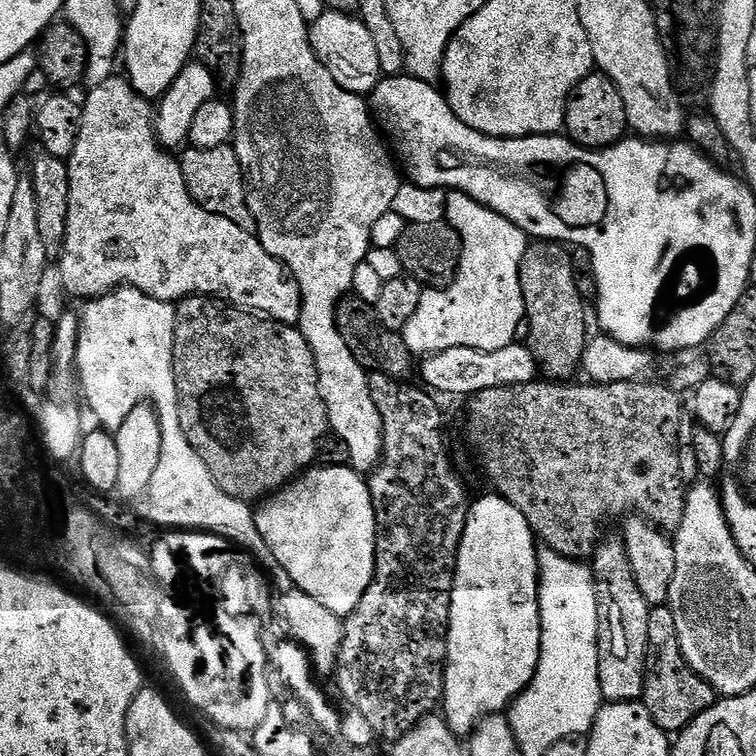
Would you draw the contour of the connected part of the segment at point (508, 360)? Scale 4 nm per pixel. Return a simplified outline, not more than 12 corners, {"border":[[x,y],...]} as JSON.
{"border":[[527,344],[434,352],[418,376],[433,393],[477,396],[529,384]]}

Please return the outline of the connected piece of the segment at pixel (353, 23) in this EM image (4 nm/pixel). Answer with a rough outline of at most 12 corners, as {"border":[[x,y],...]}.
{"border":[[326,10],[314,54],[342,90],[367,97],[382,79],[370,30]]}

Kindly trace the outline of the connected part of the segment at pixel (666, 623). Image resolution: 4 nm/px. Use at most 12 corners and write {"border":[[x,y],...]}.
{"border":[[667,606],[648,609],[643,704],[678,734],[718,694],[686,662]]}

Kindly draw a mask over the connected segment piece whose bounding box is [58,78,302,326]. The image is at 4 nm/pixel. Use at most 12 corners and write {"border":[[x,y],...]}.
{"border":[[124,78],[80,110],[60,280],[299,325],[260,237],[210,214]]}

